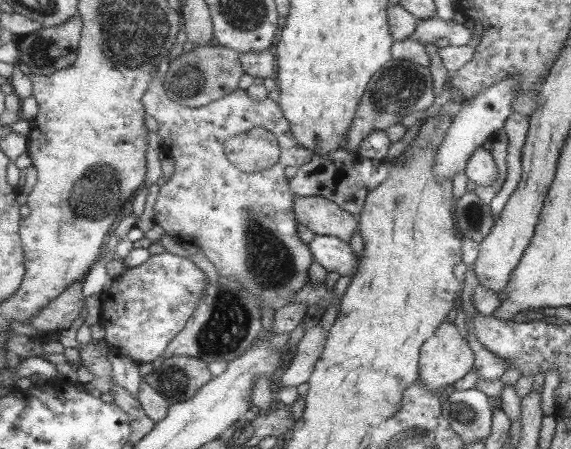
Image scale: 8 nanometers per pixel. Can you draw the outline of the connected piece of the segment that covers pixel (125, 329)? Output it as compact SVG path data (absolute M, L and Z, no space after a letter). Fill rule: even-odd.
M171 253L151 255L145 263L125 269L123 274L112 280L109 288L100 292L102 312L98 323L103 329L106 345L117 349L119 356L127 356L138 364L150 361L157 363L168 343L184 330L188 320L192 318L206 286L203 271L199 271L186 258Z

